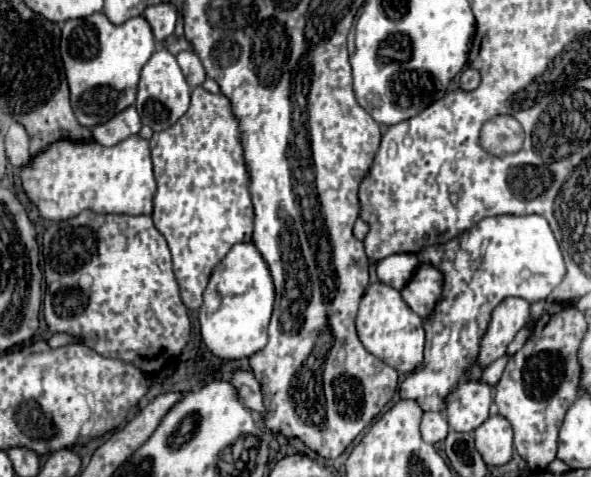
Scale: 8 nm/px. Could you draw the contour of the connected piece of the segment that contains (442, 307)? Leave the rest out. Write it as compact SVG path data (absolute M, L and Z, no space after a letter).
M531 214L531 216L493 216L493 218L483 218L457 238L445 242L445 244L433 244L427 246L419 252L419 262L435 266L443 274L443 290L439 302L433 306L431 314L423 320L423 330L425 330L425 358L423 366L415 372L411 372L401 388L399 394L401 398L409 398L419 402L421 410L431 412L431 410L445 410L447 406L447 394L459 384L459 378L469 370L469 366L477 364L479 356L479 346L481 338L487 332L491 312L499 302L503 302L509 296L519 296L529 302L539 302L545 300L551 290L563 280L565 276L565 264L563 256L559 250L559 244L547 224L545 218Z

